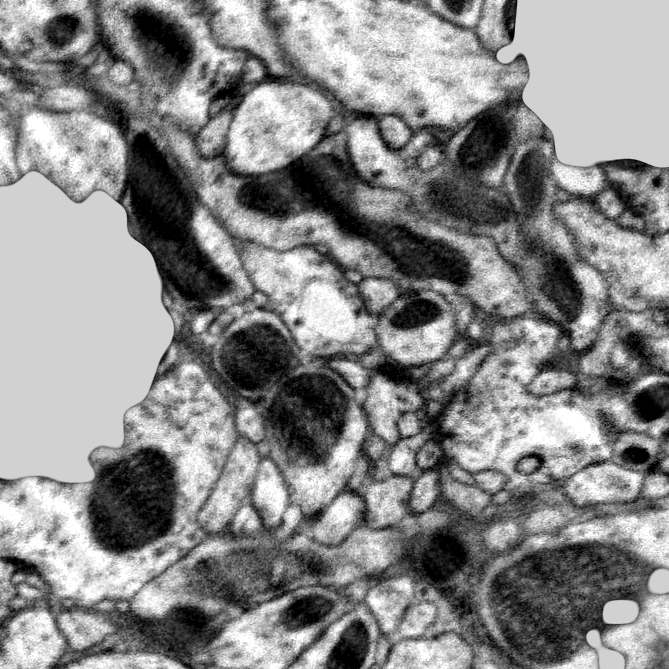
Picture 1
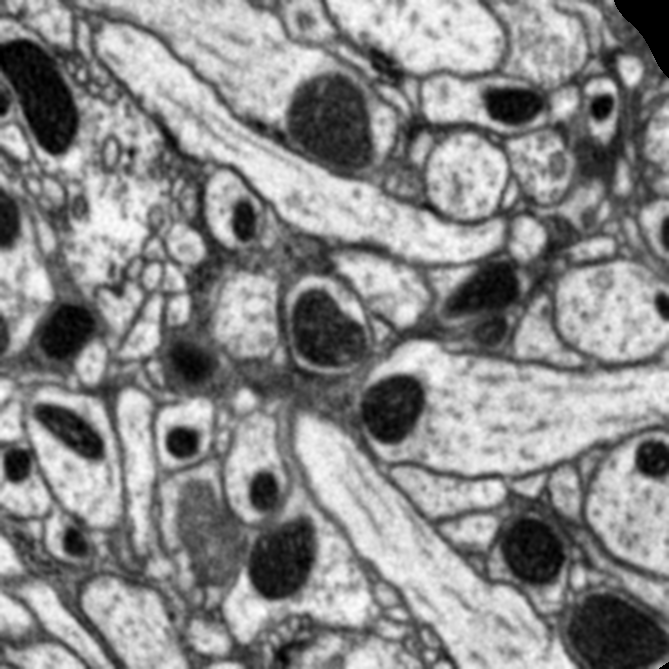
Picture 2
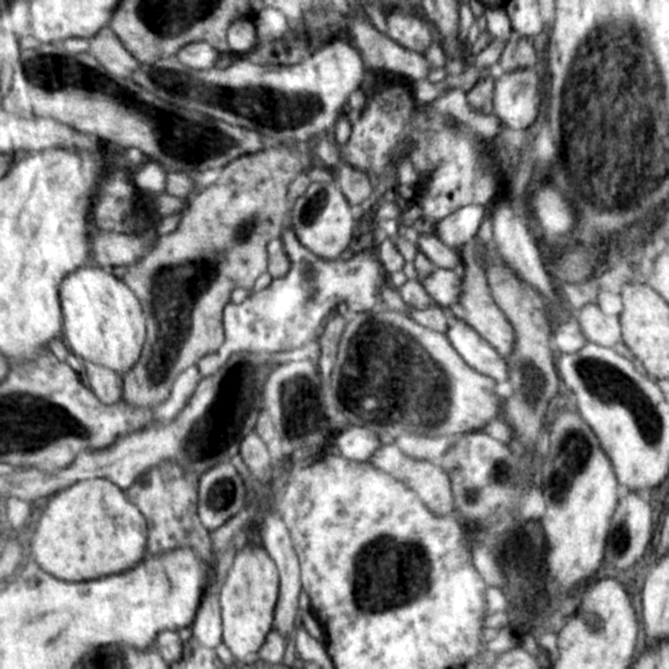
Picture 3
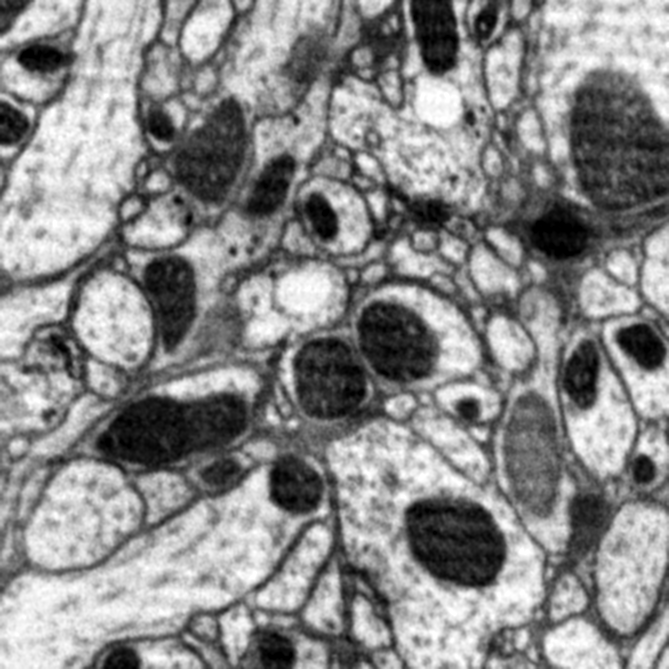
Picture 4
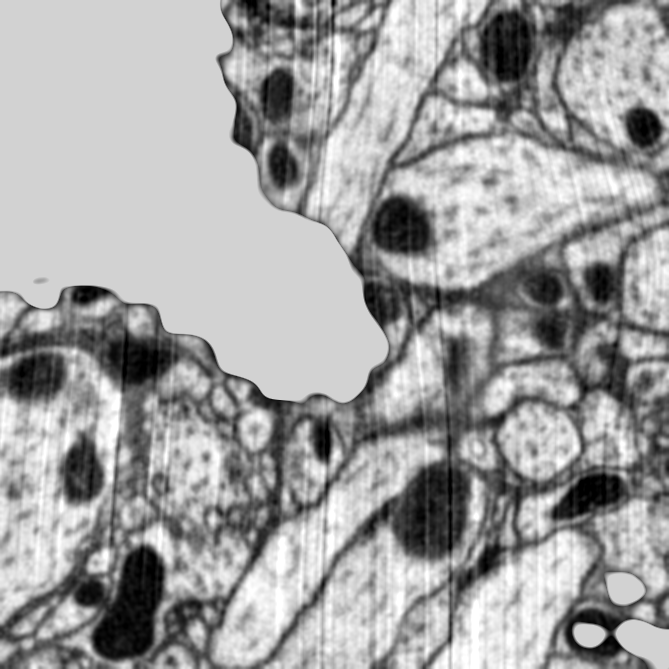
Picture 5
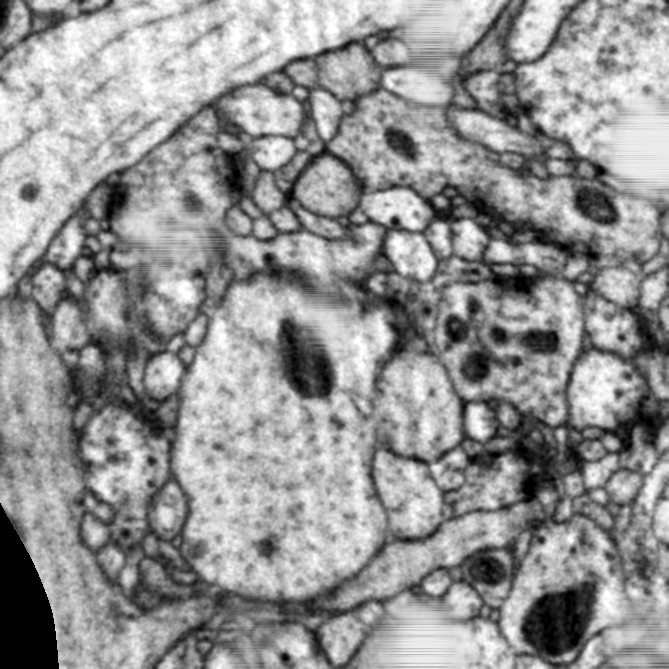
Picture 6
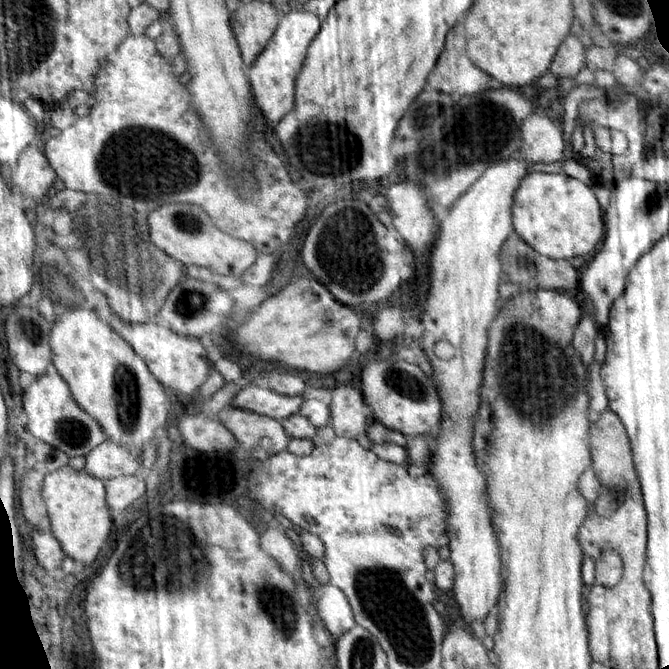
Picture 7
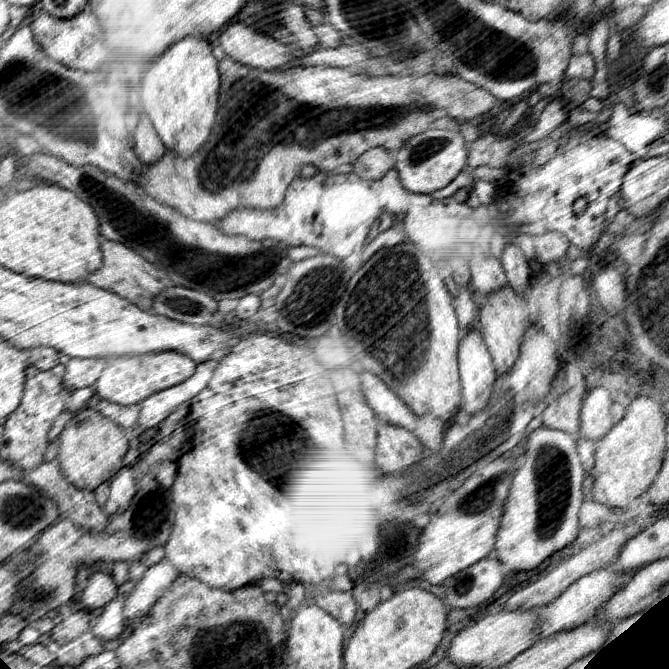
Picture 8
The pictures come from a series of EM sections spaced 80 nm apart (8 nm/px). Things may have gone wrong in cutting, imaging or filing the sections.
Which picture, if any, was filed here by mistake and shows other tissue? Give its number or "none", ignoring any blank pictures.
6

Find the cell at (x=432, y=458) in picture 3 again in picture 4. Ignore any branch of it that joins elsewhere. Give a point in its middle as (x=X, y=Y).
(x=472, y=403)

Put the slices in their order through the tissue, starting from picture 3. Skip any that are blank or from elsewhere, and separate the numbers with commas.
3, 8, 1, 4, 7, 2, 5

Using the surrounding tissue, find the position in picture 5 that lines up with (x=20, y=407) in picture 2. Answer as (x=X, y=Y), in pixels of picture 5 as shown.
(x=69, y=296)

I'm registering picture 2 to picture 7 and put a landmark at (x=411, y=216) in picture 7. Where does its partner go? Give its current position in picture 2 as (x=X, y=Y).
(x=387, y=299)

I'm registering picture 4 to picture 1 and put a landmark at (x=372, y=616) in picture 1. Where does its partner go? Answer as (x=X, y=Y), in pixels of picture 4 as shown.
(x=606, y=317)

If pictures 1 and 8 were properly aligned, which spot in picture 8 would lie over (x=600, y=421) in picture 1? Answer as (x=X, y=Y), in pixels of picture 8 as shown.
(x=614, y=129)

